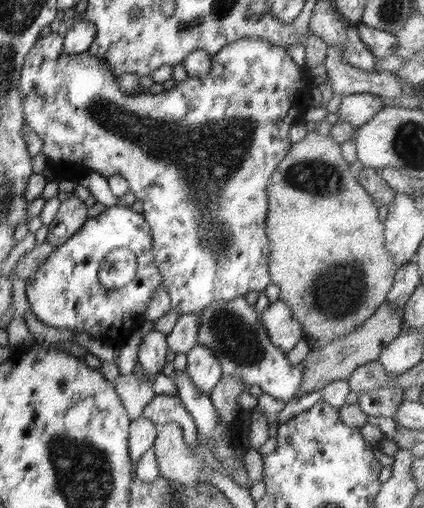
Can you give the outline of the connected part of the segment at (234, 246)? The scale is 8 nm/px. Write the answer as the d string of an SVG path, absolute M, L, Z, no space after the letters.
M51 33L38 39L32 50L28 51L20 74L18 90L22 95L25 123L42 138L44 145L41 153L46 158L52 158L54 162L76 160L78 164L86 166L88 172L92 168L92 171L100 173L107 179L114 174L120 174L128 181L129 192L135 194L137 200L144 202L141 213L151 230L152 254L161 268L162 284L171 298L172 310L182 315L194 313L216 301L232 300L252 290L262 292L268 284L272 283L269 273L270 241L265 223L269 207L267 193L269 178L291 147L288 130L294 123L303 122L304 115L310 116L312 110L310 91L313 85L307 77L305 67L294 63L289 50L272 45L260 38L240 38L224 46L212 56L210 72L204 78L189 76L186 82L176 83L172 90L164 90L159 94L145 92L124 94L120 91L118 77L103 58L92 56L88 52L66 54L62 36Z

